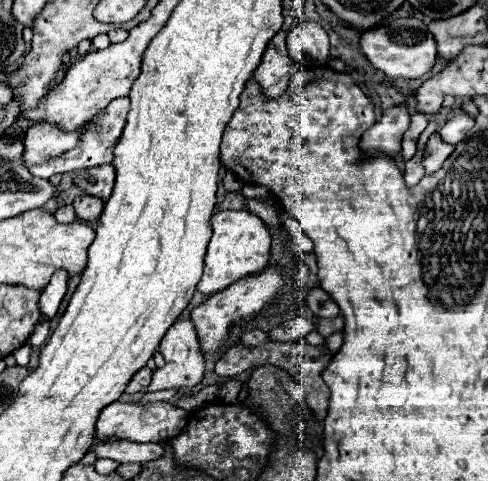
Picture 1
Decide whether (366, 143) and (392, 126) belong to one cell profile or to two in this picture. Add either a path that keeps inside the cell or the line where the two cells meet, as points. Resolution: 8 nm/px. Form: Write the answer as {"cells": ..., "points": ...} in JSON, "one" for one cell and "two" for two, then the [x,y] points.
{"cells":"one","points":[[374,135]]}

